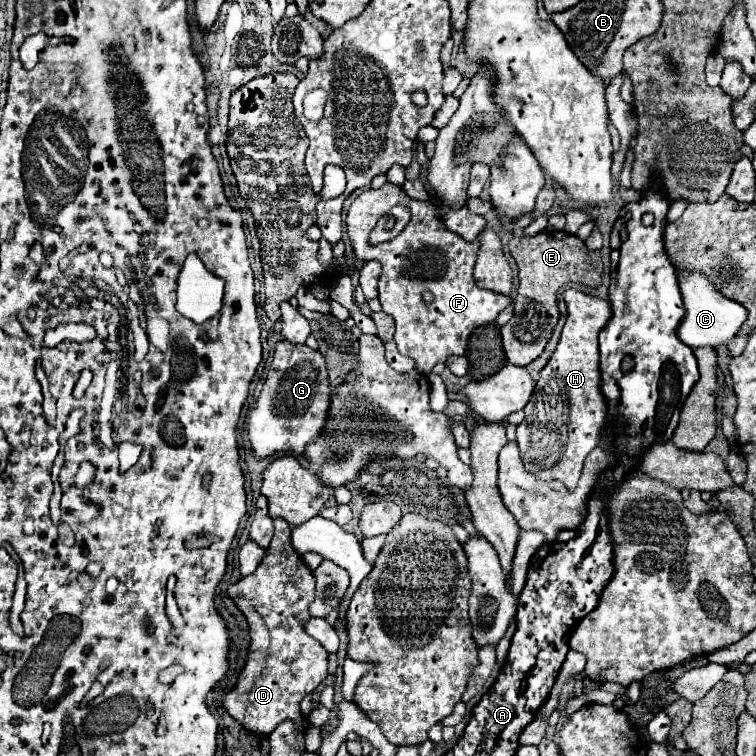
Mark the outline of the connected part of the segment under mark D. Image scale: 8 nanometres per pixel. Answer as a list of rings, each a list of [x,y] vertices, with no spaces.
[[[281,517],[275,519],[275,535],[271,539],[271,545],[267,547],[265,559],[259,563],[255,573],[247,575],[239,583],[231,585],[227,593],[231,595],[231,599],[237,603],[237,607],[247,617],[247,623],[251,627],[251,645],[249,645],[247,665],[239,675],[239,683],[225,697],[225,703],[223,703],[225,709],[245,729],[259,733],[259,735],[269,735],[285,719],[293,719],[297,725],[303,725],[301,723],[303,713],[299,709],[299,703],[307,693],[315,691],[321,685],[321,681],[327,677],[327,651],[317,643],[317,639],[309,637],[303,629],[305,621],[311,617],[309,605],[315,595],[315,577],[313,577],[311,569],[303,563],[301,555],[293,549],[291,525],[287,521],[283,521]]]

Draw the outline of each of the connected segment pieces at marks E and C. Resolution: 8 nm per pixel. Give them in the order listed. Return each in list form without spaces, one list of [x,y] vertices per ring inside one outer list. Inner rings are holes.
[[[543,231],[533,237],[521,237],[521,239],[513,237],[509,241],[509,251],[519,267],[519,285],[515,291],[515,313],[513,313],[511,321],[501,327],[501,339],[503,339],[505,357],[509,363],[529,365],[533,359],[537,359],[541,355],[541,351],[545,349],[545,345],[553,333],[553,327],[557,325],[557,319],[559,319],[557,291],[559,291],[559,287],[565,283],[583,283],[589,287],[597,287],[601,283],[603,261],[601,261],[599,251],[589,251],[579,237],[569,235],[565,231]]]
[[[701,273],[679,277],[679,289],[685,303],[685,321],[681,321],[679,337],[681,341],[685,341],[685,345],[693,349],[705,347],[705,345],[715,349],[715,347],[727,345],[739,333],[741,325],[747,321],[747,309],[717,293],[717,289],[713,289],[713,285],[709,285],[707,277]]]

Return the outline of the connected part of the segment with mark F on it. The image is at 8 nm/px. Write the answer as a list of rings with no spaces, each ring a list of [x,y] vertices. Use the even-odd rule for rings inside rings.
[[[385,183],[381,189],[365,189],[351,203],[345,225],[357,259],[379,259],[383,263],[383,273],[379,277],[379,301],[383,311],[395,319],[395,343],[399,353],[415,359],[417,371],[425,375],[431,373],[437,363],[445,363],[447,357],[465,355],[467,339],[473,329],[495,321],[497,315],[511,303],[511,297],[497,295],[475,285],[473,265],[481,247],[481,237],[465,241],[461,235],[445,229],[445,223],[431,201],[415,201],[399,185]],[[395,205],[407,207],[411,211],[411,221],[395,239],[371,245],[369,235],[373,227]],[[425,291],[433,293],[433,303],[429,305],[421,299]]]

